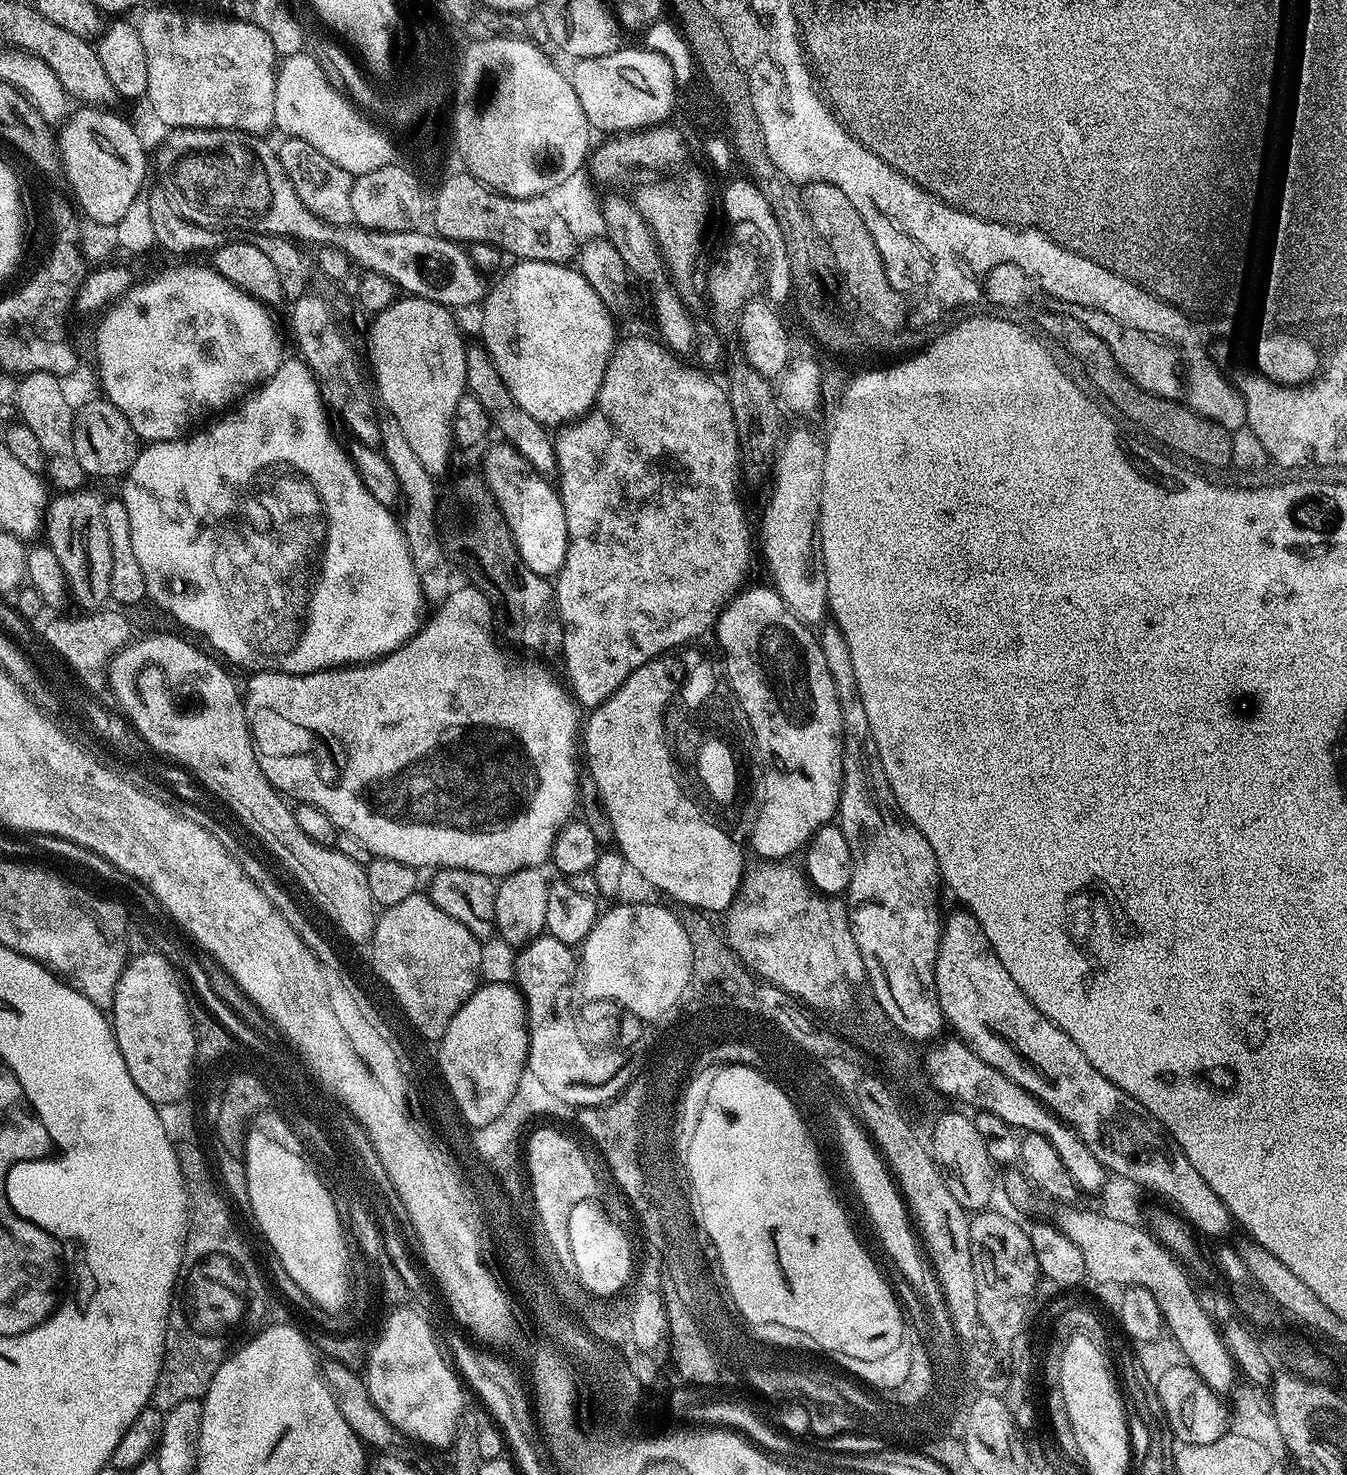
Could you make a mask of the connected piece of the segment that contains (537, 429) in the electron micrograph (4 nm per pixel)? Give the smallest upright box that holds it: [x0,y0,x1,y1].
[466,343,556,474]

